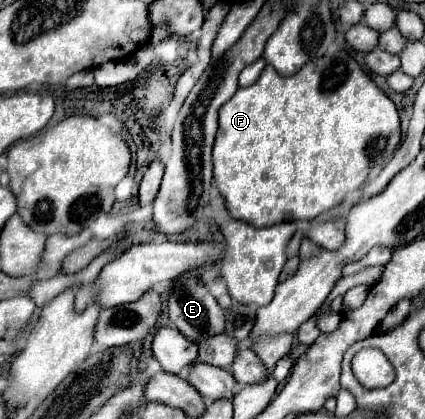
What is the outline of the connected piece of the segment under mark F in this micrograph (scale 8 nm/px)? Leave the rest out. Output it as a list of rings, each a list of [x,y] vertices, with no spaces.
[[[336,50],[334,54],[326,54],[318,60],[310,60],[304,64],[294,76],[276,76],[276,70],[272,66],[266,66],[258,78],[256,84],[248,88],[238,88],[238,92],[220,108],[220,126],[218,134],[214,140],[214,150],[212,150],[212,160],[214,160],[214,184],[220,196],[226,200],[226,208],[232,218],[242,220],[252,226],[274,226],[284,220],[312,220],[318,214],[338,206],[346,194],[356,192],[368,178],[372,164],[380,160],[380,156],[386,150],[386,144],[390,142],[390,148],[394,148],[400,142],[400,118],[396,112],[394,102],[368,78],[368,74],[360,68],[360,64],[346,52],[346,50]]]

